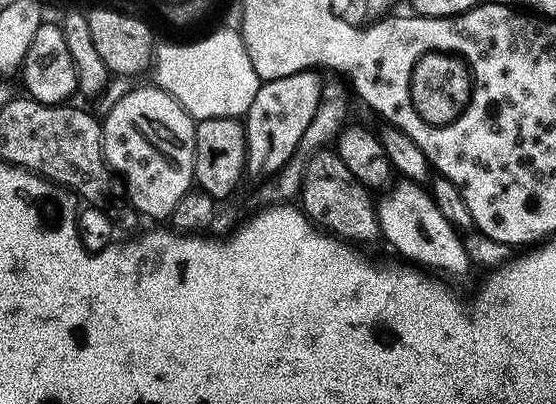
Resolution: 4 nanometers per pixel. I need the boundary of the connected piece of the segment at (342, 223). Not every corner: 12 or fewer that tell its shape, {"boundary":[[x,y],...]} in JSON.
{"boundary":[[318,153],[304,177],[301,208],[344,243],[380,236],[372,190]]}

